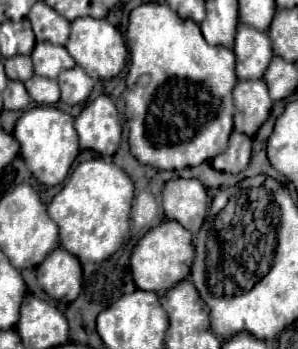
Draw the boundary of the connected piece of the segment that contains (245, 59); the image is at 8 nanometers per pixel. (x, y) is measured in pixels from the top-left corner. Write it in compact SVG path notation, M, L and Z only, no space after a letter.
M247 24L237 26L235 38L235 56L237 56L237 78L239 80L259 80L273 58L271 40L265 32L249 28Z

